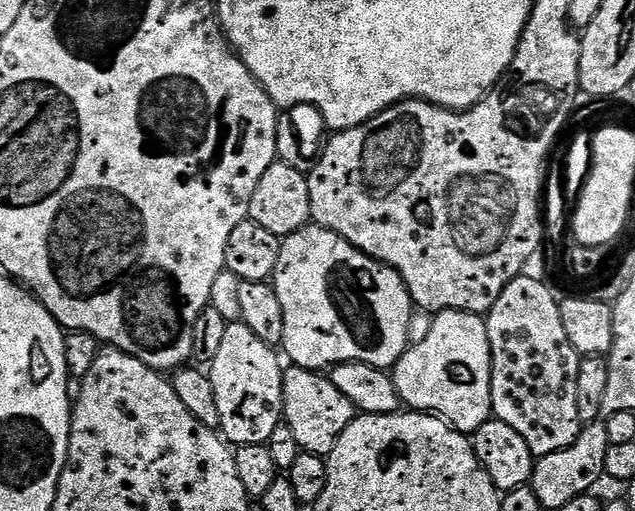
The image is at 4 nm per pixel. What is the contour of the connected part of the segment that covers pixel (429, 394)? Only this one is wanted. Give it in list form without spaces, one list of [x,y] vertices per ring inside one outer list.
[[[444,310],[433,317],[430,336],[426,336],[422,344],[409,345],[407,352],[397,360],[390,373],[405,407],[443,418],[449,426],[470,436],[493,417],[490,400],[491,363],[490,340],[484,318],[478,314],[467,314],[464,310]]]

